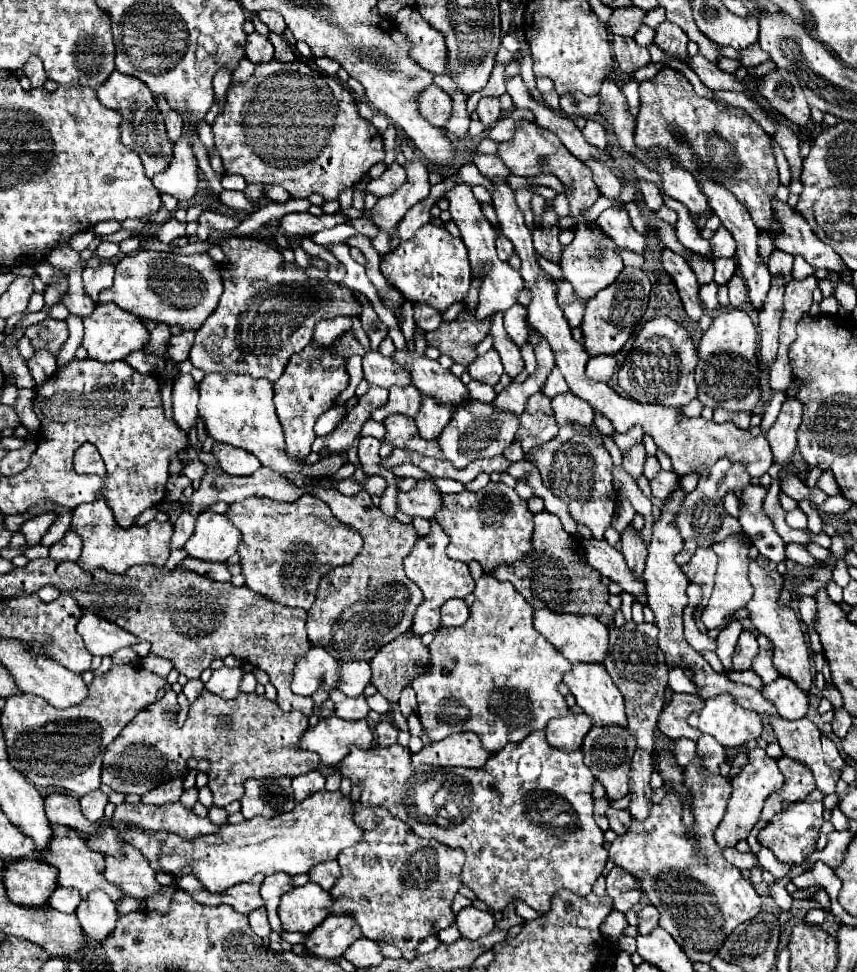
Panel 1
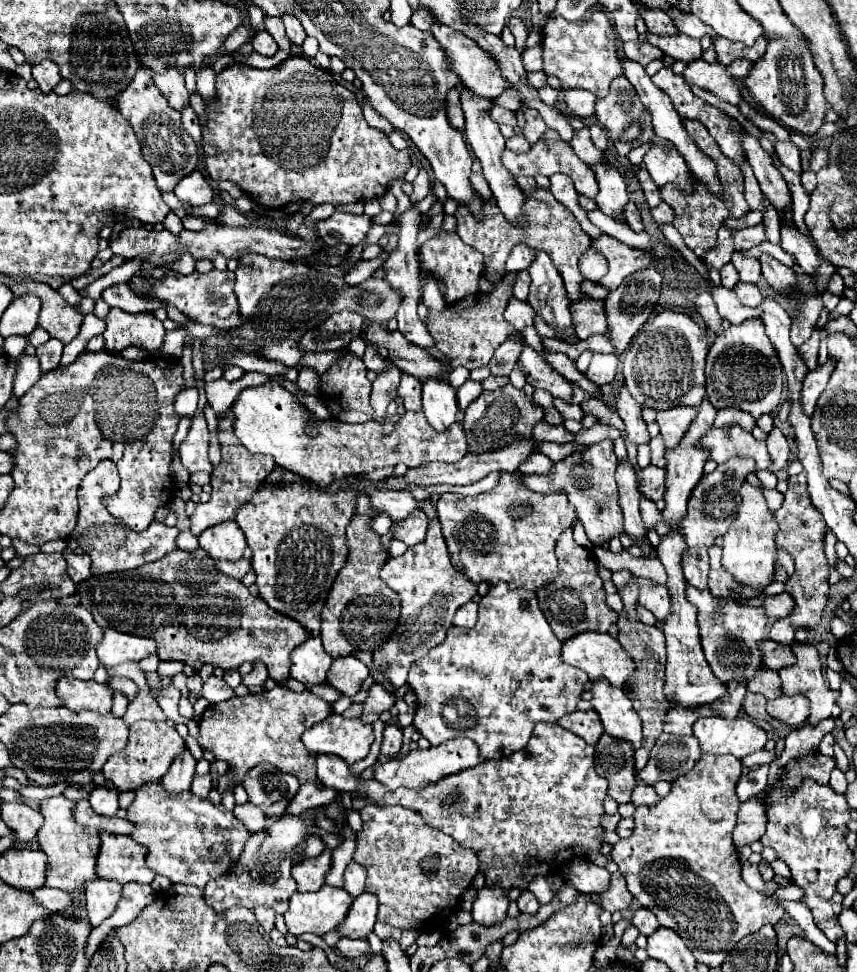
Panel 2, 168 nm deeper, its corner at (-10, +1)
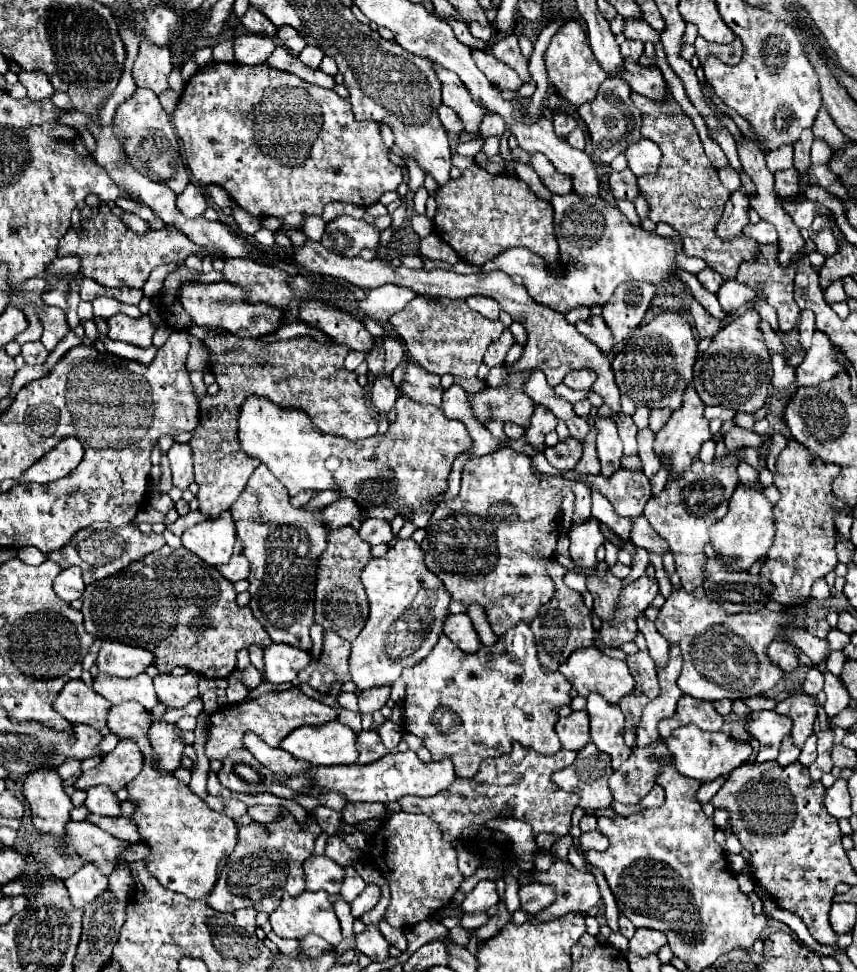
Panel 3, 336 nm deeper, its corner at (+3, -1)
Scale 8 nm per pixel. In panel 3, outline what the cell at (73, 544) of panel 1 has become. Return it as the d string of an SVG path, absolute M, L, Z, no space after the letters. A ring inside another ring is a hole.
M72 565L68 569L62 569L60 575L54 581L54 591L60 599L64 599L66 603L80 599L82 591L84 591L84 581L82 581L82 571L80 567Z

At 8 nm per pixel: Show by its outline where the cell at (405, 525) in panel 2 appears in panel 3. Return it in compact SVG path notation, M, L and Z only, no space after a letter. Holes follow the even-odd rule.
M366 519L360 527L360 537L370 543L370 545L378 545L378 543L390 543L396 535L392 533L392 527L388 521L384 519Z

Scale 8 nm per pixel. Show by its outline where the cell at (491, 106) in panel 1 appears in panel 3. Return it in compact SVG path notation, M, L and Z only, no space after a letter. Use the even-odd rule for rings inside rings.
M486 115L482 119L482 135L502 135L504 133L504 119L496 115Z

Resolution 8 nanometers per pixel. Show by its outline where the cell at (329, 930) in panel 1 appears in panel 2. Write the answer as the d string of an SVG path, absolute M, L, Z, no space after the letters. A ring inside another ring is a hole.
M373 893L359 895L351 905L345 923L337 931L349 939L367 939L377 919L377 907L379 907L379 901Z

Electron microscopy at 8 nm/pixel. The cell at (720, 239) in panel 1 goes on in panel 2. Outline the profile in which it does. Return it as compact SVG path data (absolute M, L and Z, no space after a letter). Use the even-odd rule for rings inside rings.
M755 225L755 227L747 227L747 229L739 229L735 233L735 249L741 251L741 249L751 249L751 247L757 247L761 243L767 241L765 237L765 225Z

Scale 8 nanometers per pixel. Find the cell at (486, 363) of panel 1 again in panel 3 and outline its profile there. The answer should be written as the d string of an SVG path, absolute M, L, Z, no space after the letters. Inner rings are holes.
M504 329L504 333L500 335L500 339L494 341L494 343L488 347L488 351L486 351L486 355L484 355L484 365L486 365L488 369L502 365L508 349L510 349L512 345L514 345L514 337L512 337L510 329Z

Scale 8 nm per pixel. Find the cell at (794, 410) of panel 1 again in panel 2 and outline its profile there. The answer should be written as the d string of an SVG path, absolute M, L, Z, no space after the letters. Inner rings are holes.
M829 355L827 363L817 365L817 369L807 373L807 377L803 381L803 391L801 391L801 407L803 407L805 415L811 415L815 411L817 399L823 393L833 369L835 369L835 359Z

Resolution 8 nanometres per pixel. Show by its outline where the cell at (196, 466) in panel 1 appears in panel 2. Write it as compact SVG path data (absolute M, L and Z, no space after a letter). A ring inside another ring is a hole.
M197 411L197 415L191 419L191 429L189 429L187 437L179 445L179 455L181 455L183 467L189 473L197 473L197 471L211 473L213 465L207 457L207 451L209 451L209 431L207 431L203 413Z

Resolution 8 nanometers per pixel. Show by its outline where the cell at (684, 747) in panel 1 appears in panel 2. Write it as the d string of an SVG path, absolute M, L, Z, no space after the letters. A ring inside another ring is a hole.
M661 733L657 743L649 753L647 765L637 771L637 779L645 785L655 785L657 781L673 781L685 775L699 761L697 737L693 735L667 735Z

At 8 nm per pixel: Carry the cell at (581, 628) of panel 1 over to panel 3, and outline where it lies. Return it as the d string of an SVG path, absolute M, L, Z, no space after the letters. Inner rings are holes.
M596 647L578 649L576 653L572 653L572 657L568 657L568 661L564 665L560 665L558 671L572 683L572 687L578 691L578 695L586 697L588 693L596 691L612 705L616 705L634 687L634 679L632 679L630 671L628 671L628 665L624 661L618 661L618 659L612 659L612 657L604 655Z

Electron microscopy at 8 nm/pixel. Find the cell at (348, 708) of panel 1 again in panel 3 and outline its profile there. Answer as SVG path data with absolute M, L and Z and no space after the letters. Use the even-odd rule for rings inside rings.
M380 687L380 689L366 689L364 693L358 695L358 707L360 707L360 713L374 713L374 711L380 711L386 701L390 697L390 687Z

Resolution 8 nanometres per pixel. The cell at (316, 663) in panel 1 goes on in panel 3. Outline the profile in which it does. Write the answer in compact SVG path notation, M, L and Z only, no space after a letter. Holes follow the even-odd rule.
M272 643L268 649L264 649L264 677L270 683L294 681L298 671L308 665L308 659L312 659L308 651Z

